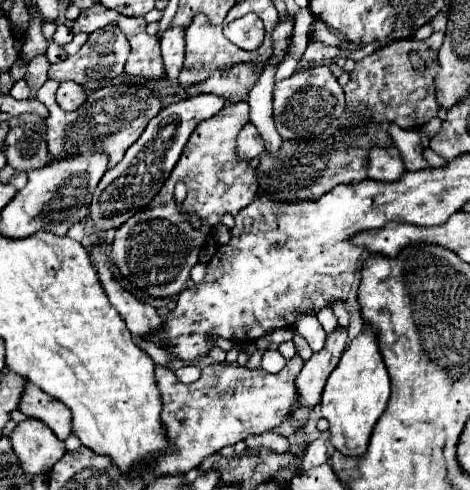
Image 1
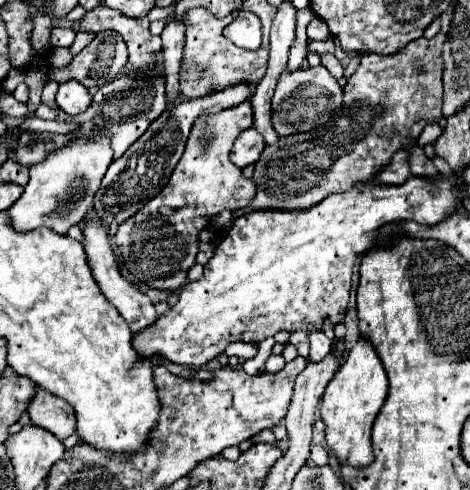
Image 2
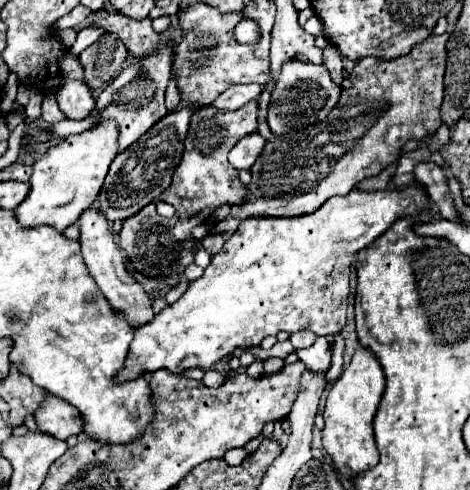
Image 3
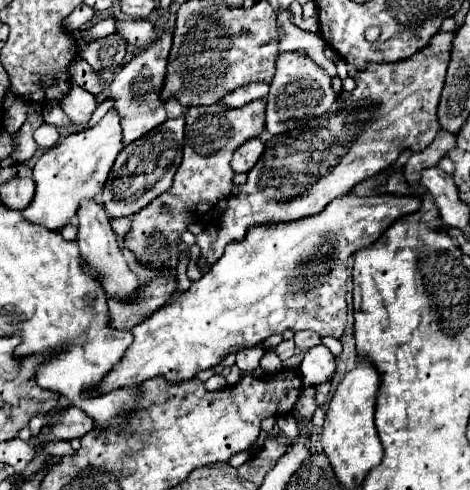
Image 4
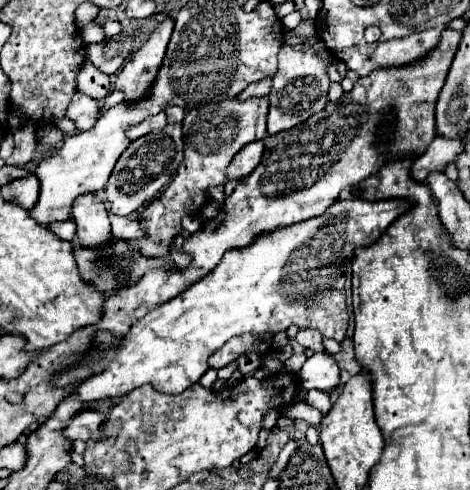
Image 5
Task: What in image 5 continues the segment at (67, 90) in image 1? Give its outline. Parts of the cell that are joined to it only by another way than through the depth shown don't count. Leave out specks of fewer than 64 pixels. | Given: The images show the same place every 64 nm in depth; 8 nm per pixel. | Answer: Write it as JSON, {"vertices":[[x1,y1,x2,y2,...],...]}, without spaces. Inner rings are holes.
{"vertices":[[76,92,76,96,72,98,70,106,68,106,68,118,76,124,76,128,82,132,82,130,90,130,96,120,98,120,98,114,100,114,100,108,98,108,98,102,82,92]]}

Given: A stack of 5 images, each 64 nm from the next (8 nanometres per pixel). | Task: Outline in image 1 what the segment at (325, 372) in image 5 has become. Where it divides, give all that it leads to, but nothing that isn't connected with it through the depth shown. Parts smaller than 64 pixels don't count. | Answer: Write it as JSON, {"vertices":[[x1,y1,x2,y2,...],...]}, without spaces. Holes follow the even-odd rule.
{"vertices":[[300,316,300,320,296,322,296,328,294,330,308,340,308,344,310,344,310,348,314,352,320,352,324,348,326,332,322,330,320,322,316,320,316,316]]}

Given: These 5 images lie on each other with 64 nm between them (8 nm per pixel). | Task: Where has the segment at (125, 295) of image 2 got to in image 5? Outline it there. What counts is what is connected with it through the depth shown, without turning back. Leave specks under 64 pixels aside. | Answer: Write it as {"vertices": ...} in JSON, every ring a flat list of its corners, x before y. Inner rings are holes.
{"vertices":[[84,194,74,200,72,218,76,220,76,238,86,248,104,248,112,240,108,212,96,194]]}

